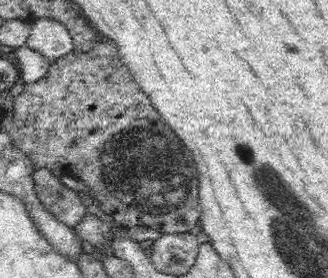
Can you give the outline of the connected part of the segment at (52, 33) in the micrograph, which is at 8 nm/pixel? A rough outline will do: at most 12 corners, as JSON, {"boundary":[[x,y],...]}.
{"boundary":[[37,18],[25,45],[51,62],[74,50],[58,20]]}

